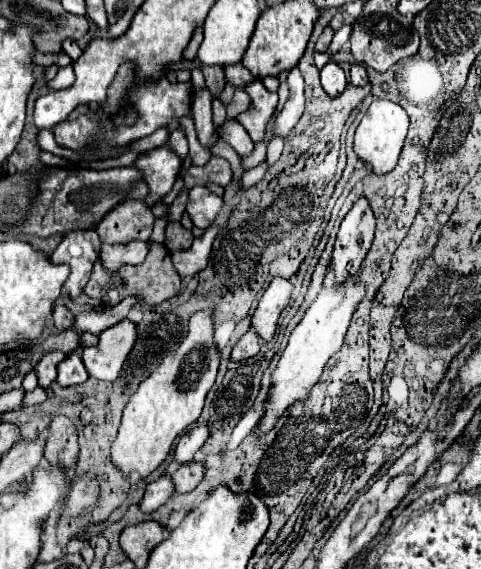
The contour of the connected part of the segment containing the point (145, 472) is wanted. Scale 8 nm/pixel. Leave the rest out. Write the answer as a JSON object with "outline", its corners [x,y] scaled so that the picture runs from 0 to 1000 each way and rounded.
{"outline":[[[441,547],[403,550],[395,557],[391,589],[370,613],[349,620],[270,698],[258,715],[245,764],[229,789],[233,814],[258,838],[308,838],[349,803],[362,772],[416,733],[424,701],[449,670],[457,638],[441,592]]]}

